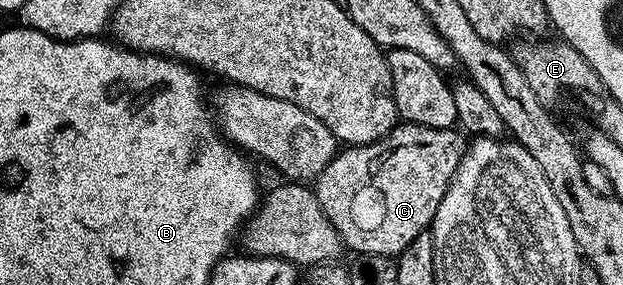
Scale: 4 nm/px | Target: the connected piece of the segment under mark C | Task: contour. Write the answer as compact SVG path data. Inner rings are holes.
M407 121L397 122L396 126L378 141L363 145L345 146L343 150L332 158L330 165L326 165L326 169L322 169L322 173L314 180L314 190L318 197L318 205L322 205L322 213L326 213L326 217L330 217L330 225L334 225L334 229L340 235L341 244L347 250L349 247L352 253L356 255L390 255L399 257L406 249L406 245L410 245L410 241L414 241L414 237L418 237L423 231L431 228L432 218L436 216L438 205L442 205L442 197L446 197L446 189L452 183L452 178L462 161L465 150L465 136L452 127L427 127L426 125L418 125Z

